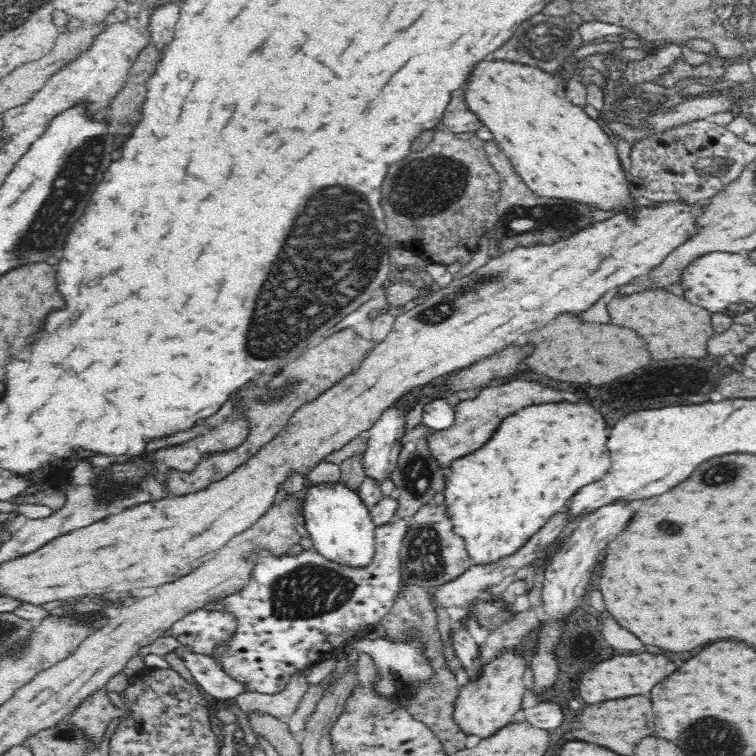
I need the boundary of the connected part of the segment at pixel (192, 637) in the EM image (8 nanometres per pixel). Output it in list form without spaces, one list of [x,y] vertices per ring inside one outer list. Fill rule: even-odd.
[[[198,609],[172,624],[170,636],[182,644],[185,653],[214,659],[219,647],[226,647],[236,630],[236,619],[229,612]]]

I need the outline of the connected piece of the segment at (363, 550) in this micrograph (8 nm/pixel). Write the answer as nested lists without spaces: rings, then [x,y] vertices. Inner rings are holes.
[[[320,482],[307,484],[303,513],[305,529],[313,542],[313,550],[326,560],[348,568],[366,568],[372,564],[376,552],[376,524],[369,515],[369,509],[360,501],[356,492],[348,490],[343,482],[334,484]]]

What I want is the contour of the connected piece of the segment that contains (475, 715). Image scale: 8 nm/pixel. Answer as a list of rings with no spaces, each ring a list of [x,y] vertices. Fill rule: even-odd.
[[[514,646],[507,652],[498,652],[492,660],[482,662],[477,675],[463,681],[462,691],[455,702],[454,719],[462,731],[483,739],[510,724],[520,710],[524,691],[529,685],[528,674],[528,662],[522,659]]]

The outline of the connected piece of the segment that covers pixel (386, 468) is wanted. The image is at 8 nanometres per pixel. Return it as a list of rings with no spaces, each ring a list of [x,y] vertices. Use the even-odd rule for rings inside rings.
[[[410,398],[396,401],[377,420],[366,433],[366,451],[360,455],[365,475],[378,486],[390,480],[392,472],[396,470],[399,454],[402,449],[401,441],[406,432],[405,417],[408,412],[401,410],[401,404]]]

